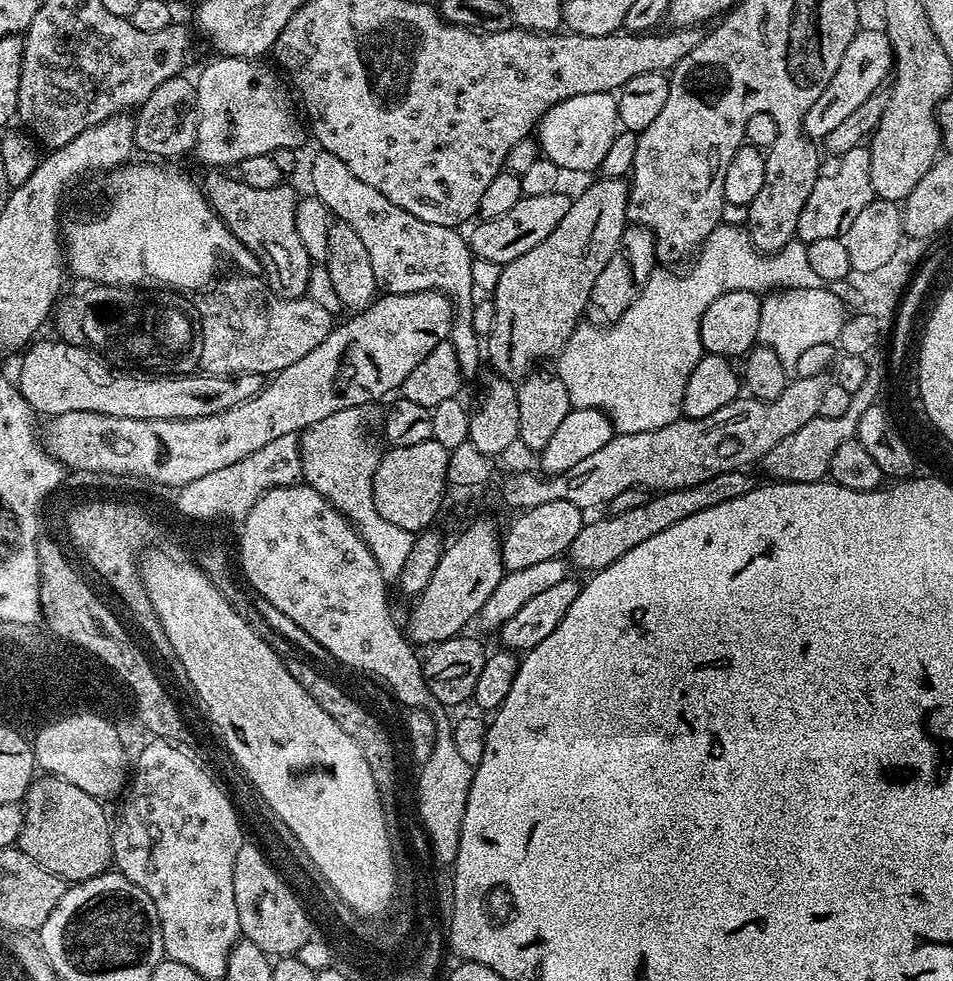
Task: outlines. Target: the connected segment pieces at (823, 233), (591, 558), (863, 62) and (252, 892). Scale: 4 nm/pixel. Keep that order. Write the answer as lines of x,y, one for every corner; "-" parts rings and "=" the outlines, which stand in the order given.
861,146
854,150
846,150
835,161
833,172
825,171
814,182
814,190
810,190
810,198
806,198
806,206
802,206
802,215
798,218
798,230
795,239
809,245
822,238
841,238
850,230
854,218
874,199
870,186
870,162
872,149
=
743,468
726,470
726,474
714,474
714,478
698,482
698,486
675,488
669,492
657,491
642,506
634,506
634,510
608,514
605,520
589,519
584,528
578,530
578,538
570,542
567,559
573,569
581,568
584,574
601,572
603,568
610,566
610,562
618,562
618,558
622,558
626,550
634,550
634,546
646,542
646,538
662,534
662,530
674,526
674,522
682,522
682,518
690,518
690,514
698,514
698,510
710,510
710,506
719,506
722,502
731,502
733,498
742,498
742,494
750,494
750,490
758,486
758,480
750,473
751,471
=
859,29
855,38
846,48
845,53
842,54
842,59
834,72
834,77
830,78
829,85
822,90
822,94
818,96
817,101
806,112
806,118
803,119
803,128
809,139
823,140
827,137
830,131
834,130
847,115
858,110
870,94
883,87
882,82
887,81
893,66
892,47
883,29
=
245,842
234,858
234,902
238,906
243,939
254,942
254,946
268,953
269,957
293,955
310,939
310,916
300,896
252,842

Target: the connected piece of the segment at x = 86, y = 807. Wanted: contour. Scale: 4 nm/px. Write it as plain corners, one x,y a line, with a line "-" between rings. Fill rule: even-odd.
49,774
41,777
33,779
32,785
28,787
28,792
22,801
24,821
18,847
26,854
30,854
30,858
34,858
34,862
38,862
38,866
58,874
65,882
89,880
109,871
110,865
113,863
112,834
110,816
108,820
107,814
104,813
105,805
71,782

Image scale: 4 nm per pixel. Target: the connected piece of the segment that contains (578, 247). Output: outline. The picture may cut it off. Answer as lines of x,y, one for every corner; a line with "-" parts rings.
619,176
596,178
589,188
582,189
574,196
570,210
566,210
562,222
558,222
558,226
550,230
547,238
542,238
542,242
538,242
534,250
526,250
522,258
514,258
514,262
501,267
496,289
490,293
494,304
494,320
492,331
486,340
486,360
487,363
488,360
492,363
492,372
497,377
513,382
523,380
533,365
547,361
544,360
547,356
555,357
570,334
574,334
583,317
580,315
584,308
586,312
589,307
598,274
606,270
606,262
610,262
610,258
616,253
618,242
630,223
628,186
629,181

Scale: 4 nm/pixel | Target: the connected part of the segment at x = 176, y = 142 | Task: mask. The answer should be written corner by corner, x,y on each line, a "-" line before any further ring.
181,74
159,84
135,113
134,138
141,153
149,152
152,155
149,157
164,158
160,156
184,156
195,149
200,108
196,105
196,85
186,77

